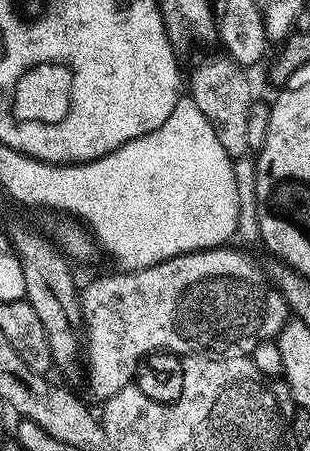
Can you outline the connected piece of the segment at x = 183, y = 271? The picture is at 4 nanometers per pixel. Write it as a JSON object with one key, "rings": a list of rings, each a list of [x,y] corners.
{"rings":[[[227,248],[201,249],[199,253],[186,253],[180,257],[150,265],[148,269],[118,271],[119,273],[111,273],[108,277],[99,277],[96,281],[88,283],[87,290],[84,288],[81,293],[81,306],[85,330],[85,361],[87,357],[87,389],[93,396],[99,397],[98,399],[106,399],[117,395],[117,391],[121,391],[125,386],[132,384],[135,368],[150,353],[166,351],[180,355],[194,355],[204,351],[234,351],[239,355],[251,355],[261,340],[278,338],[280,331],[289,320],[289,310],[285,299],[276,291],[274,285],[269,283],[268,274],[264,270],[262,273],[245,254]]]}

